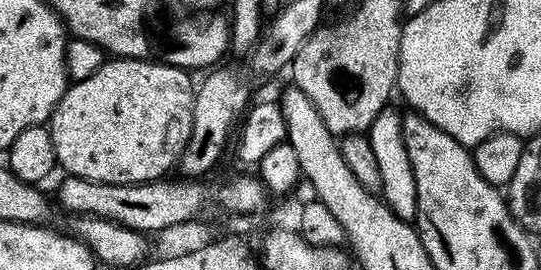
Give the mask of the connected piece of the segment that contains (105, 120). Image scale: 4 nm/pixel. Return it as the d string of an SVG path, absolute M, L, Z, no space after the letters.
M112 56L105 60L102 68L98 68L98 72L94 72L94 76L86 76L86 80L81 82L72 82L65 89L64 95L60 97L59 102L57 102L56 109L52 111L50 119L53 148L56 153L59 169L64 169L63 173L73 178L85 178L86 180L105 182L106 184L138 184L139 182L154 182L163 179L167 175L164 173L171 166L173 169L179 163L181 156L184 155L184 149L190 140L190 132L194 128L194 100L196 99L196 91L191 76L193 75L187 69L168 65L166 61Z

